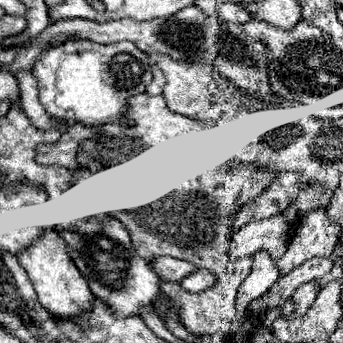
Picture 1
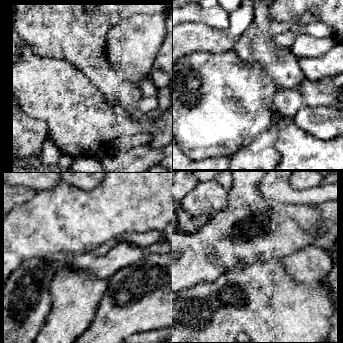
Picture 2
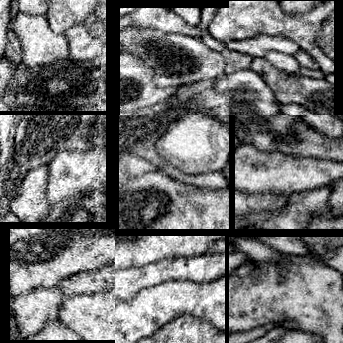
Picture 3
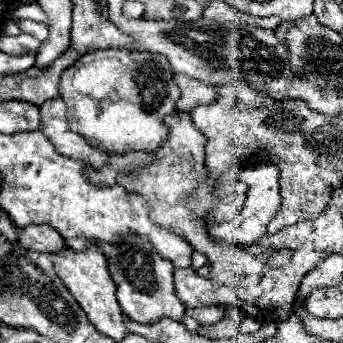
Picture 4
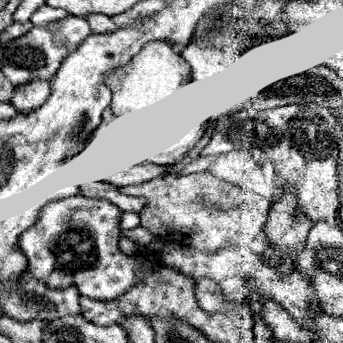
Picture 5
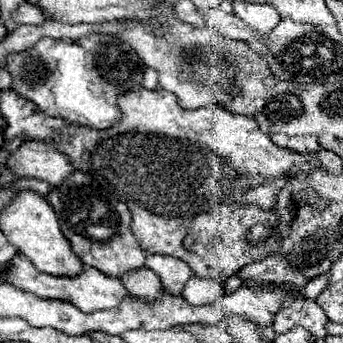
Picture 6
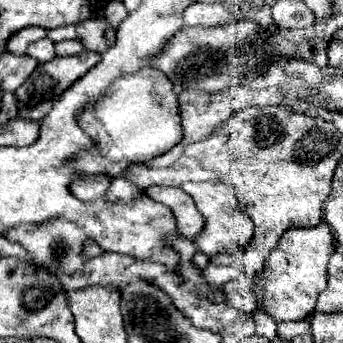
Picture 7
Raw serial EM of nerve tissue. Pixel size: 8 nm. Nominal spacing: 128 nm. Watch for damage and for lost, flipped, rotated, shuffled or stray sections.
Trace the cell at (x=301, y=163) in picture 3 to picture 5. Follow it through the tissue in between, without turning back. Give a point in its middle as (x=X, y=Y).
(x=133, y=172)

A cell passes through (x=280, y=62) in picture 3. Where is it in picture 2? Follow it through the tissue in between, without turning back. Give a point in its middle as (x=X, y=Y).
(x=304, y=47)

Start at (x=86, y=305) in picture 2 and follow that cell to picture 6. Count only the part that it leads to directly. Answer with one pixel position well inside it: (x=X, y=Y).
(x=30, y=224)

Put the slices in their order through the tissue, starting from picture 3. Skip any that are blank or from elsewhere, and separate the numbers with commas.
3, 5, 7, 2, 4, 1, 6

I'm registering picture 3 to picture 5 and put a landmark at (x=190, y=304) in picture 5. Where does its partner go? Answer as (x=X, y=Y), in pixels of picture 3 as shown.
(x=155, y=324)

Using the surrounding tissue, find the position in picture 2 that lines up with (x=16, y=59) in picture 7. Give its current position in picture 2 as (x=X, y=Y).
(x=328, y=60)

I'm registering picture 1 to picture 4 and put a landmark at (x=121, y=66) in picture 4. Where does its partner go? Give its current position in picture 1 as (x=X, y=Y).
(x=106, y=58)

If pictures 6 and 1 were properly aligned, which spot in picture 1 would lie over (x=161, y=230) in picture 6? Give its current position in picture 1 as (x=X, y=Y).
(x=166, y=259)

